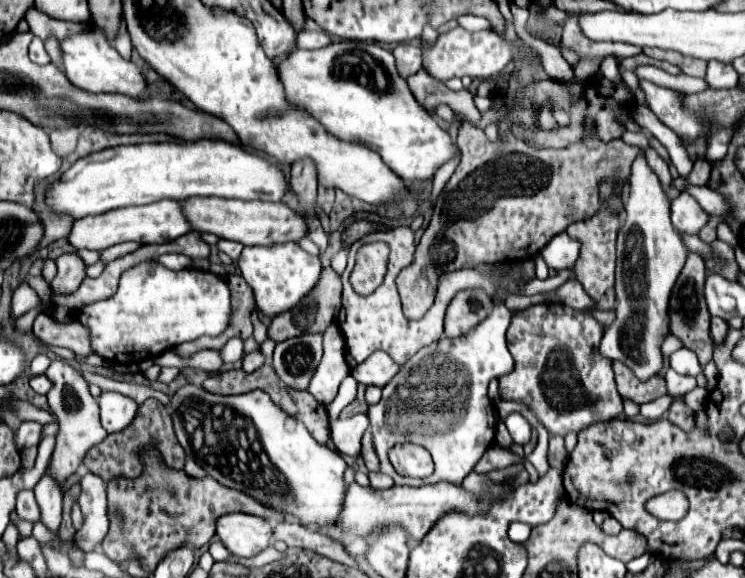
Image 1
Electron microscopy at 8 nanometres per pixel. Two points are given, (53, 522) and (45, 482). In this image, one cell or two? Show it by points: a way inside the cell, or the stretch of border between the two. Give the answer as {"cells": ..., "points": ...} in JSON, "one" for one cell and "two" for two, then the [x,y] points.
{"cells":"one","points":[[51,518]]}

